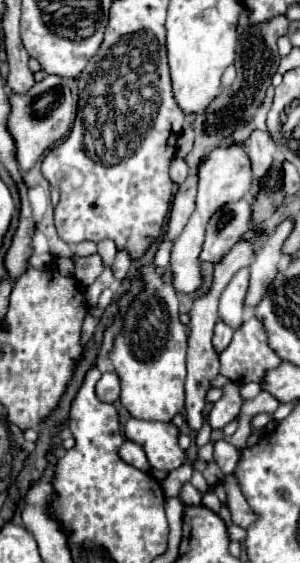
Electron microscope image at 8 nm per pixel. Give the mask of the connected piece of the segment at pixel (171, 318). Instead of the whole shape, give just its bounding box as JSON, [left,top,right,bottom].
[110,265,186,423]

